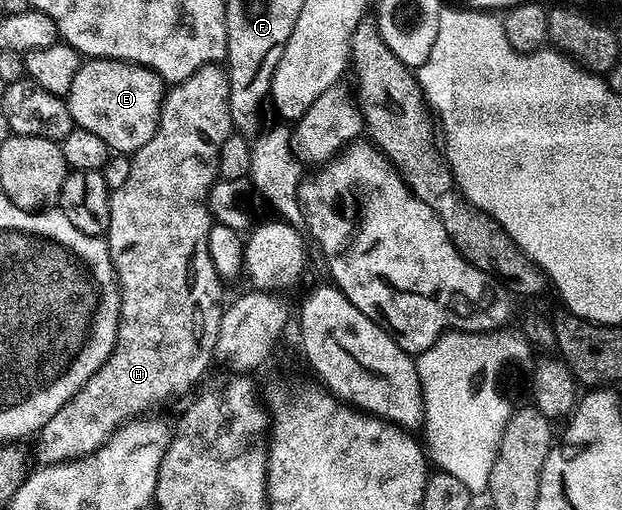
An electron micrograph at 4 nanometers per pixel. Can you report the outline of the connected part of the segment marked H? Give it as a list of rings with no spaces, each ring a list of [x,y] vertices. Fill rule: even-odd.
[[[220,64],[206,65],[166,92],[161,103],[161,122],[157,124],[157,133],[132,154],[130,178],[121,181],[109,199],[109,260],[123,294],[117,326],[119,343],[114,345],[109,358],[102,361],[97,373],[87,379],[84,387],[72,394],[66,405],[61,405],[45,418],[35,437],[38,466],[61,465],[93,453],[106,445],[126,423],[152,414],[149,413],[152,409],[184,393],[192,394],[198,388],[196,385],[200,383],[201,376],[208,371],[209,364],[215,361],[223,312],[223,279],[215,271],[215,263],[211,263],[211,251],[207,251],[211,214],[206,198],[219,177],[217,152],[232,132],[229,74]]]

